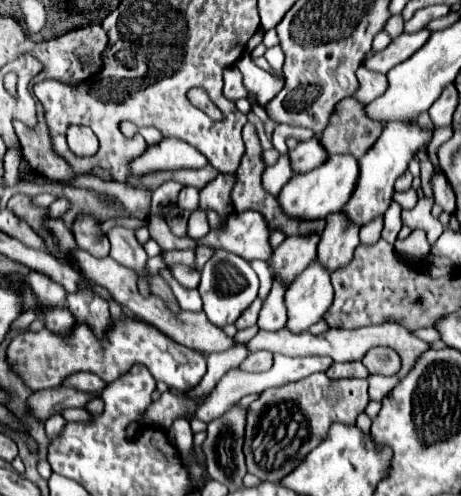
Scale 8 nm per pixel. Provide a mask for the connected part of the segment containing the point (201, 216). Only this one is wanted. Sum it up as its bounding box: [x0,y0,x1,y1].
[187,210,210,238]

